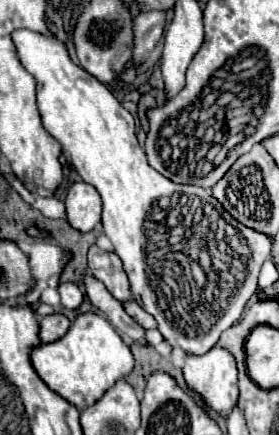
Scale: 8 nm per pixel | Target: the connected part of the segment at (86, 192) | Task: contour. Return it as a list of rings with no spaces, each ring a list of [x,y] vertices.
[[[73,183],[67,199],[67,221],[77,231],[91,231],[101,221],[101,197],[89,183]]]

